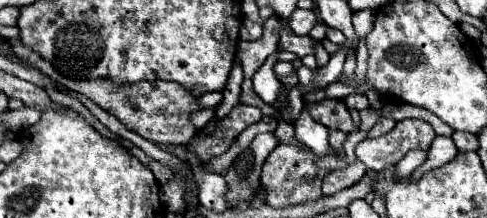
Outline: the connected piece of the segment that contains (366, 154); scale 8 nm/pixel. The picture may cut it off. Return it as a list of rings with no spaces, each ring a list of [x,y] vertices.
[[[420,119],[398,121],[396,127],[378,137],[364,139],[356,145],[356,157],[372,171],[382,171],[396,165],[408,151],[422,149],[428,151],[436,133],[434,129]]]

